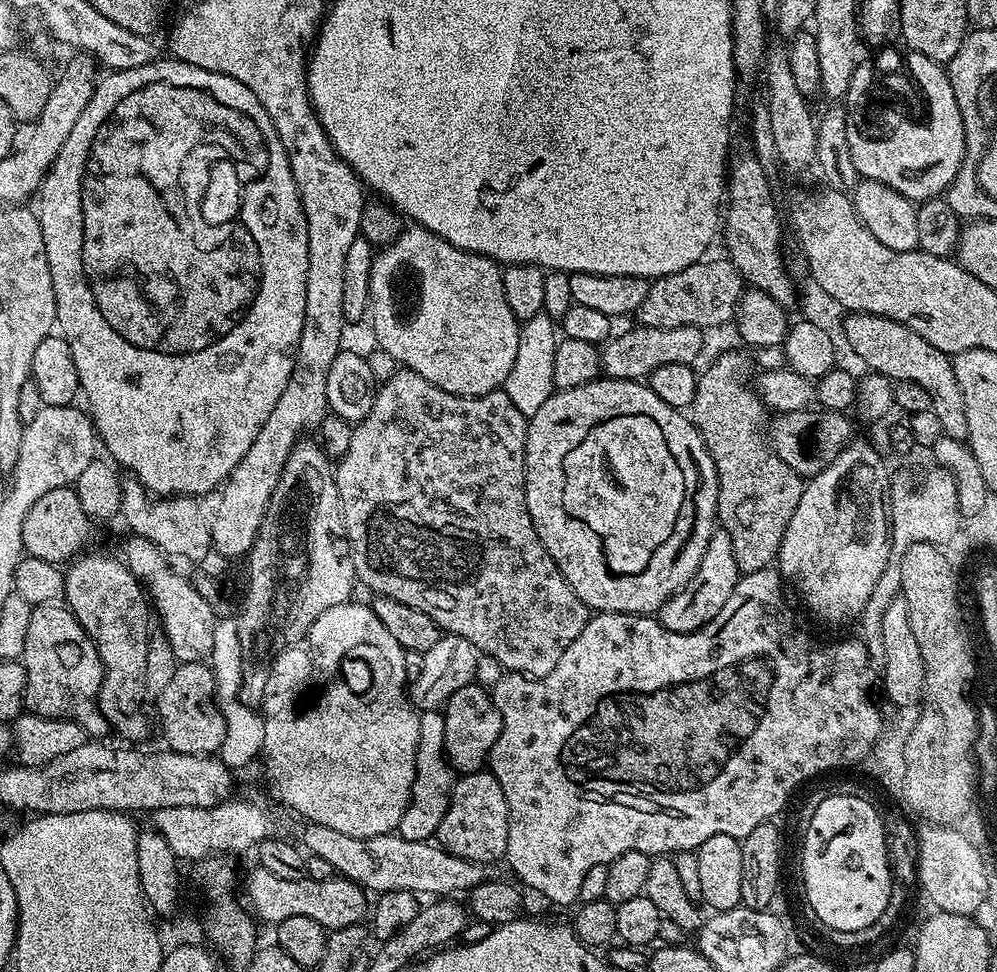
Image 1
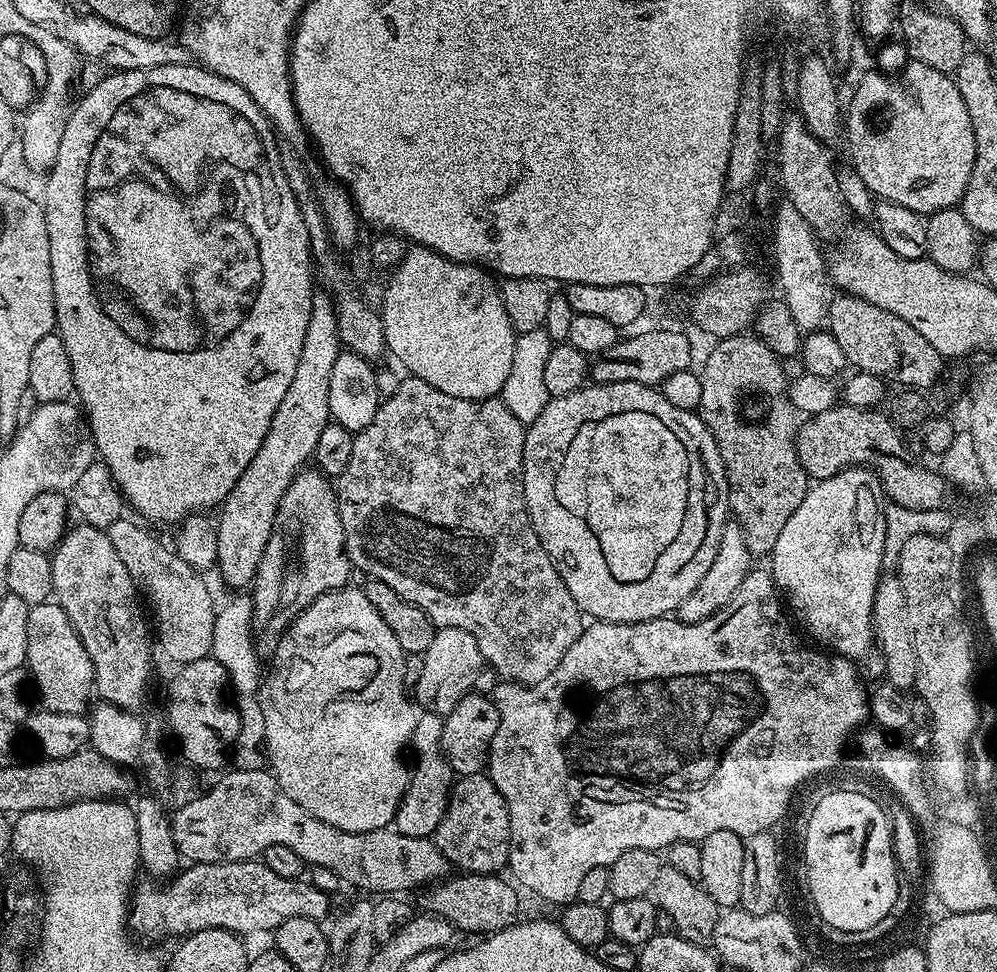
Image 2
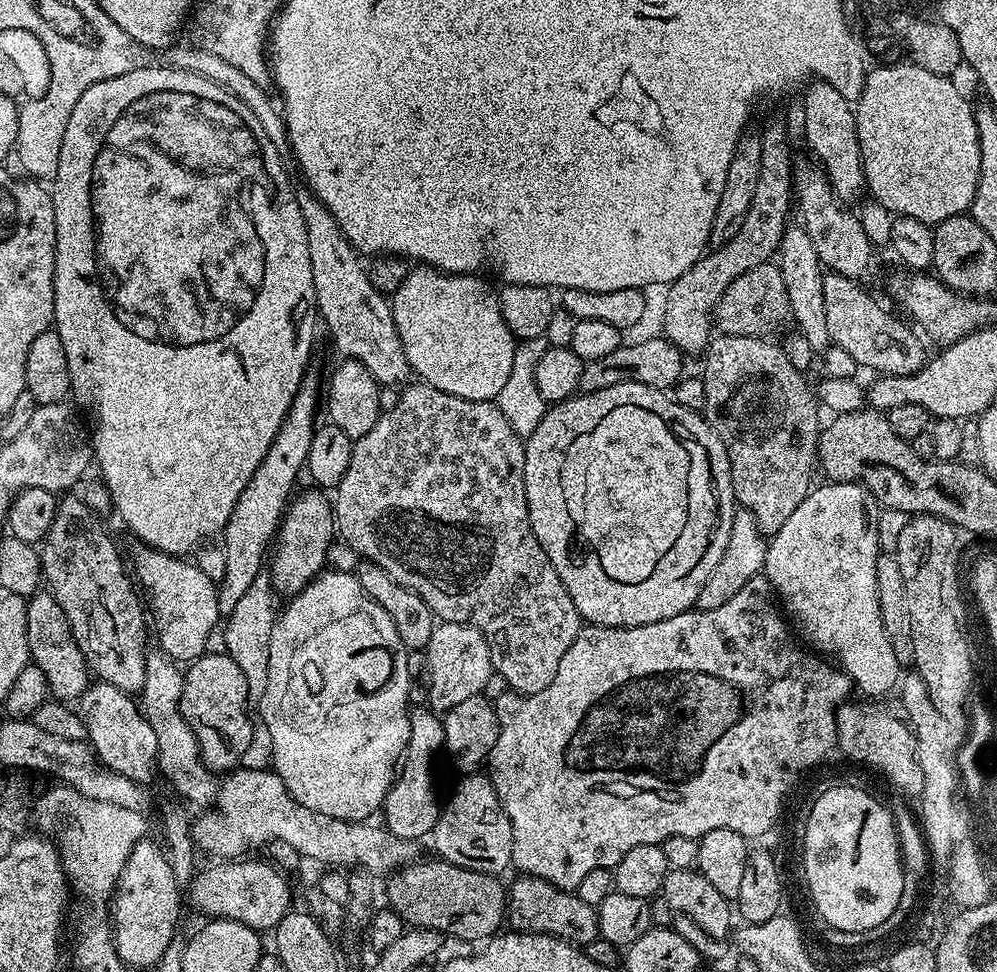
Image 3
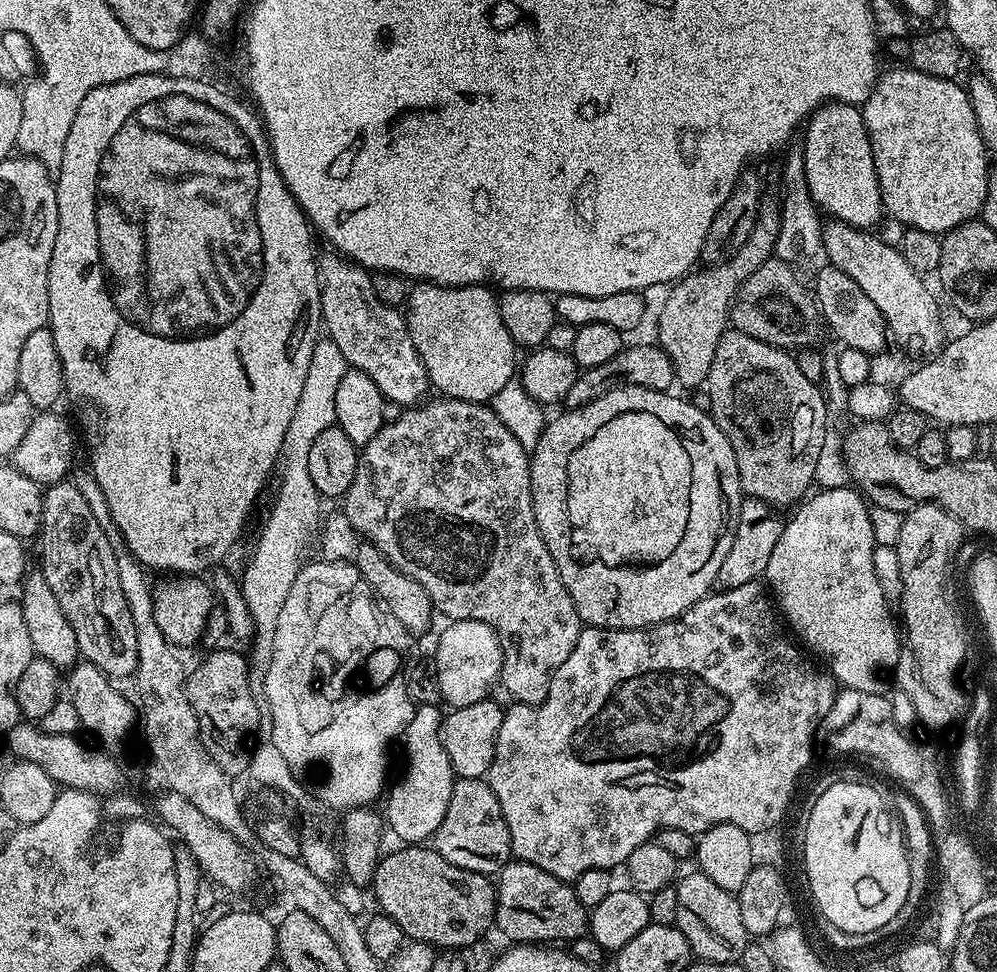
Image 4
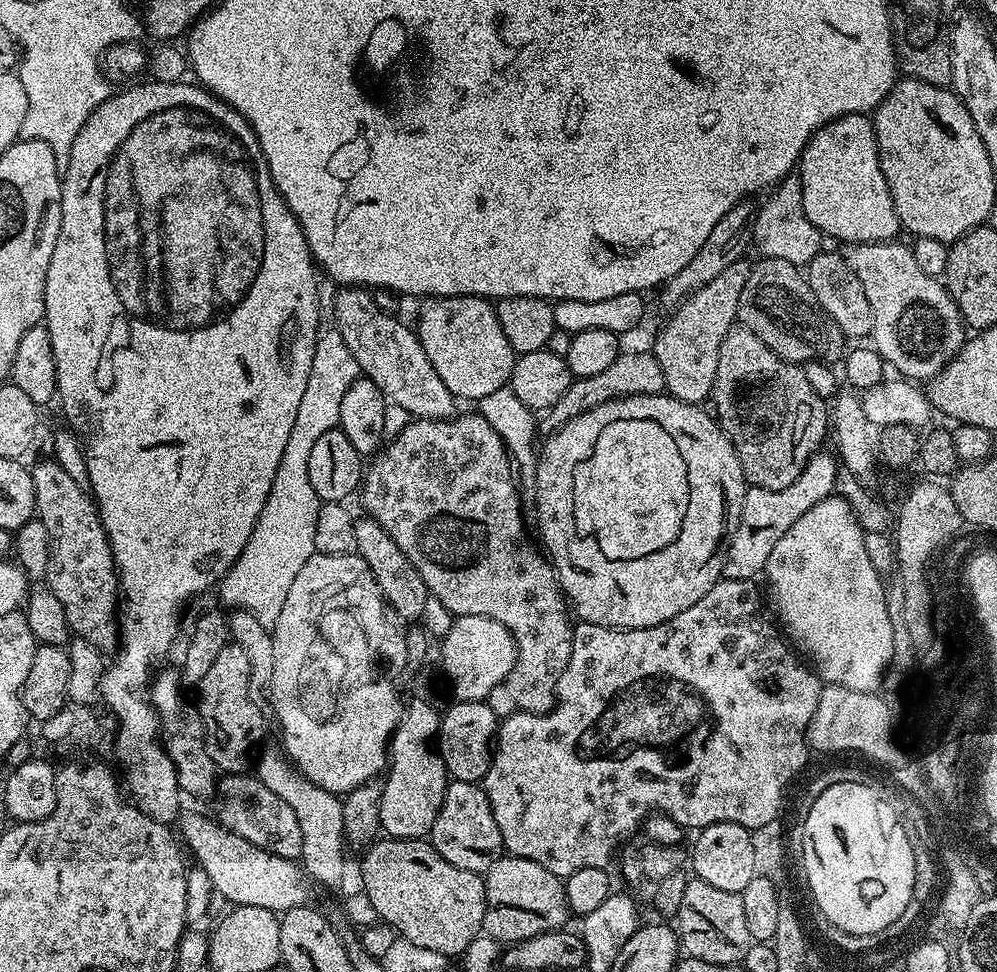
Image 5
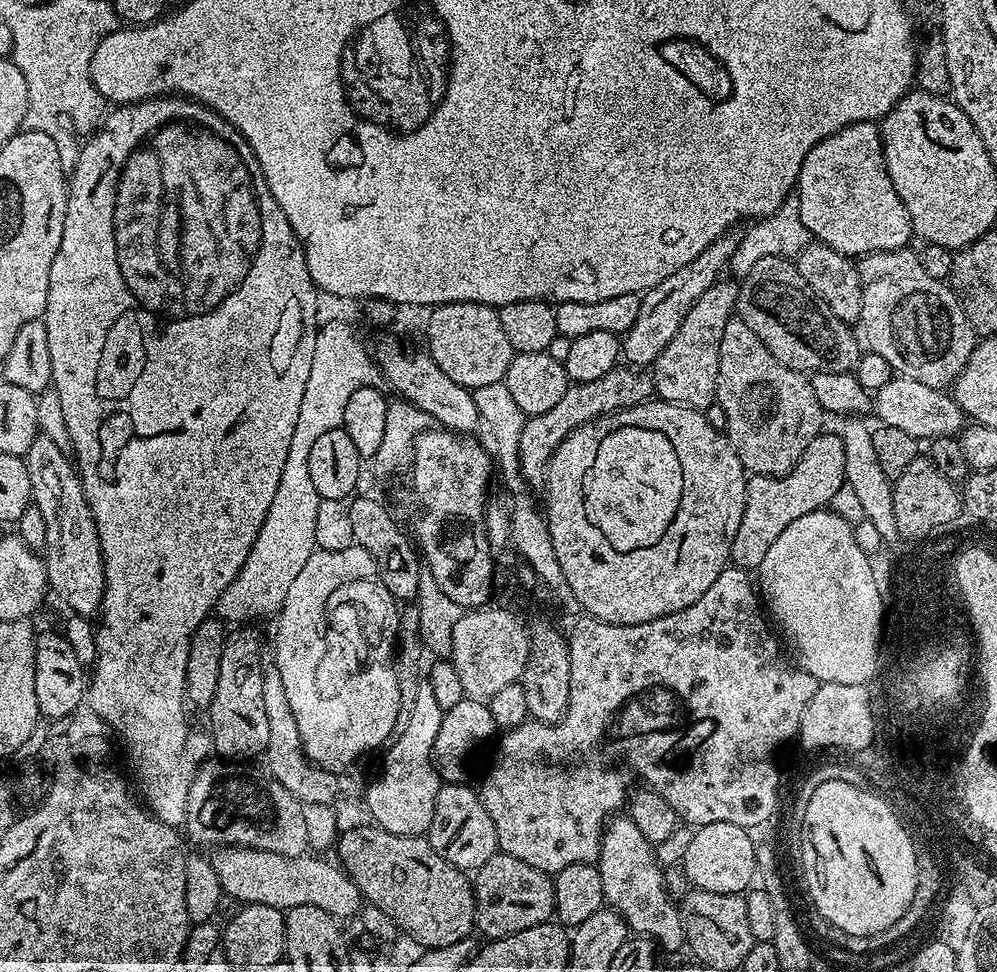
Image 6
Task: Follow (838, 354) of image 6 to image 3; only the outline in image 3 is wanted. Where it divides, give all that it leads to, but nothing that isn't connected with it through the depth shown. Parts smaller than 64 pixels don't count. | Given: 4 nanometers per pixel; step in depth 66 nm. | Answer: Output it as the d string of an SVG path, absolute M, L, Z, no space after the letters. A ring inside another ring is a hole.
M769 262L755 266L741 277L734 278L722 294L714 311L714 328L726 336L763 336L775 337L775 332L784 323L791 321L792 310L787 298L786 285L779 267Z

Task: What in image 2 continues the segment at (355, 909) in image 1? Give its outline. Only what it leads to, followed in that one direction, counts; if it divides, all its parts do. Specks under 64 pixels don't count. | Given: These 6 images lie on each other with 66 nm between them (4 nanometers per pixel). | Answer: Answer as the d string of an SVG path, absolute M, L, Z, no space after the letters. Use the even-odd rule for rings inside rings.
M259 859L239 860L229 864L192 864L185 872L184 870L185 868L167 883L144 878L144 881L141 879L135 885L130 897L128 927L137 937L140 935L144 940L160 940L164 935L172 936L175 932L187 934L215 928L217 925L237 934L245 934L244 932L272 934L278 926L282 926L282 922L286 922L286 918L310 918L323 921L324 915L328 912L329 893L316 889L304 878L299 880L282 878L282 874L274 874L274 870L270 870L270 866L266 866Z

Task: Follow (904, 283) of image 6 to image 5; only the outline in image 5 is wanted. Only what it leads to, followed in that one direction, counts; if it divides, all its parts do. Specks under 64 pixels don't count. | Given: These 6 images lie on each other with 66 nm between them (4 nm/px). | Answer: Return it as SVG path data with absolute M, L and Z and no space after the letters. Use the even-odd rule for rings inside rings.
M879 240L869 244L850 244L843 249L842 255L850 270L858 274L858 282L862 282L862 290L866 290L866 302L870 302L871 347L884 359L885 365L892 367L893 364L901 377L913 382L928 382L960 353L966 339L966 325L948 289L937 277L923 272L918 262L914 262L911 247L900 243Z

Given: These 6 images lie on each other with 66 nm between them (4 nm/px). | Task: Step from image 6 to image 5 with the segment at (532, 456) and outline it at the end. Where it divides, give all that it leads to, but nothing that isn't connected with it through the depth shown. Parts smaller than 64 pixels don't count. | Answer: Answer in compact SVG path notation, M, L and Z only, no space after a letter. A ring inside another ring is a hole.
M621 351L617 359L598 374L580 379L573 379L572 385L554 402L552 408L543 413L538 428L541 433L551 434L556 429L578 418L578 414L586 414L594 406L602 406L602 402L617 400L620 396L659 396L665 391L662 366L659 365L651 351Z

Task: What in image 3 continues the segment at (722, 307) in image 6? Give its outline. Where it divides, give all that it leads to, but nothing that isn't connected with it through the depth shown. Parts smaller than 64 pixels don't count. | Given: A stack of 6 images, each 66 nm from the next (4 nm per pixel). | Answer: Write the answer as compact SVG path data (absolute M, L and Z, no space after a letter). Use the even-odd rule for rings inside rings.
M777 112L768 117L758 135L762 146L761 169L742 226L729 242L704 253L694 266L670 284L662 334L685 354L698 351L701 353L708 346L712 336L711 314L722 294L734 278L741 277L755 266L769 263L775 257L780 249L784 229L790 220L788 212L792 210L794 202L794 160L793 157L790 158L792 144L787 138L783 113Z

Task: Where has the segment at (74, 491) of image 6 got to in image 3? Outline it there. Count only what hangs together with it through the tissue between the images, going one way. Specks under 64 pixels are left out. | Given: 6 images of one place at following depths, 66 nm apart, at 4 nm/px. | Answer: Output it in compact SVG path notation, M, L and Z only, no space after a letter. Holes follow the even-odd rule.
M65 495L57 503L54 522L39 549L42 576L58 606L62 606L66 622L70 622L70 630L74 634L76 645L82 650L91 675L97 681L113 684L122 692L136 694L143 686L147 664L144 643L147 642L148 636L150 640L149 629L147 628L148 632L144 629L146 608L141 597L136 597L137 589L130 579L129 569L127 567L124 569L124 564L120 561L120 552L116 549L115 542L108 537L107 530L96 521L95 514L78 497L72 495Z

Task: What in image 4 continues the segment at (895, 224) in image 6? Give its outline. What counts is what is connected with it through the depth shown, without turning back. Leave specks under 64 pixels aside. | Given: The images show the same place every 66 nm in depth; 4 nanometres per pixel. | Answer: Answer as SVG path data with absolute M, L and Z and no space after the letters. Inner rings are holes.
M835 102L822 104L808 117L802 133L805 138L806 182L809 184L809 192L819 211L825 217L841 220L855 228L875 229L877 227L875 224L879 222L884 212L884 203L878 186L878 176L874 170L870 138L863 111L854 104Z

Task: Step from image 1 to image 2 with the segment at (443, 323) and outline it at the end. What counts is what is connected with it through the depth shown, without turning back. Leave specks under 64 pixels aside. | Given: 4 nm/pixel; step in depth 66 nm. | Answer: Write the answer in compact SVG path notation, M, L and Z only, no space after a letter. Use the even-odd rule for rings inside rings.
M423 246L409 247L403 260L396 265L389 276L392 277L389 278L388 285L384 288L384 297L381 298L380 304L378 303L378 311L380 321L384 327L384 347L390 353L390 356L392 352L393 358L397 360L395 363L405 373L417 376L422 382L430 382L430 386L434 386L434 390L442 390L442 394L454 394L454 398L490 400L499 397L502 386L506 382L506 377L510 374L510 366L514 362L514 346L518 334L513 330L510 318L506 318L506 306L500 297L497 281L481 265L459 260L448 260L442 254Z

